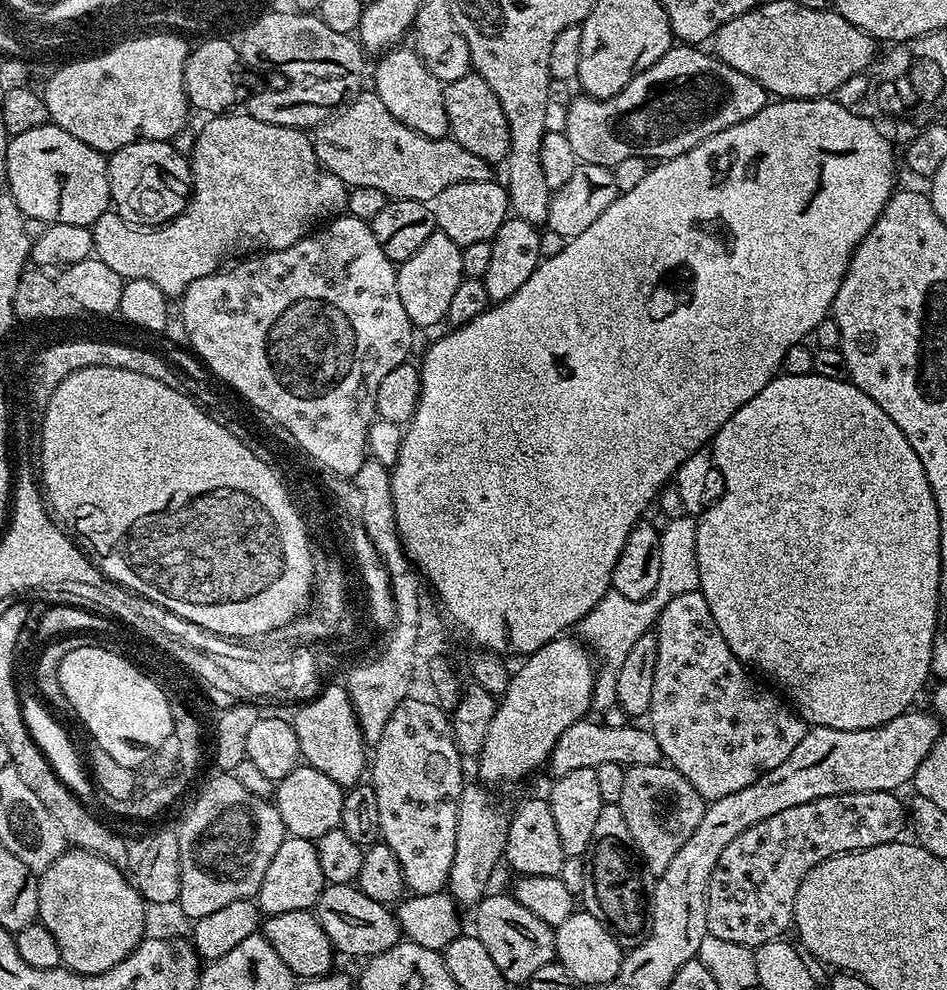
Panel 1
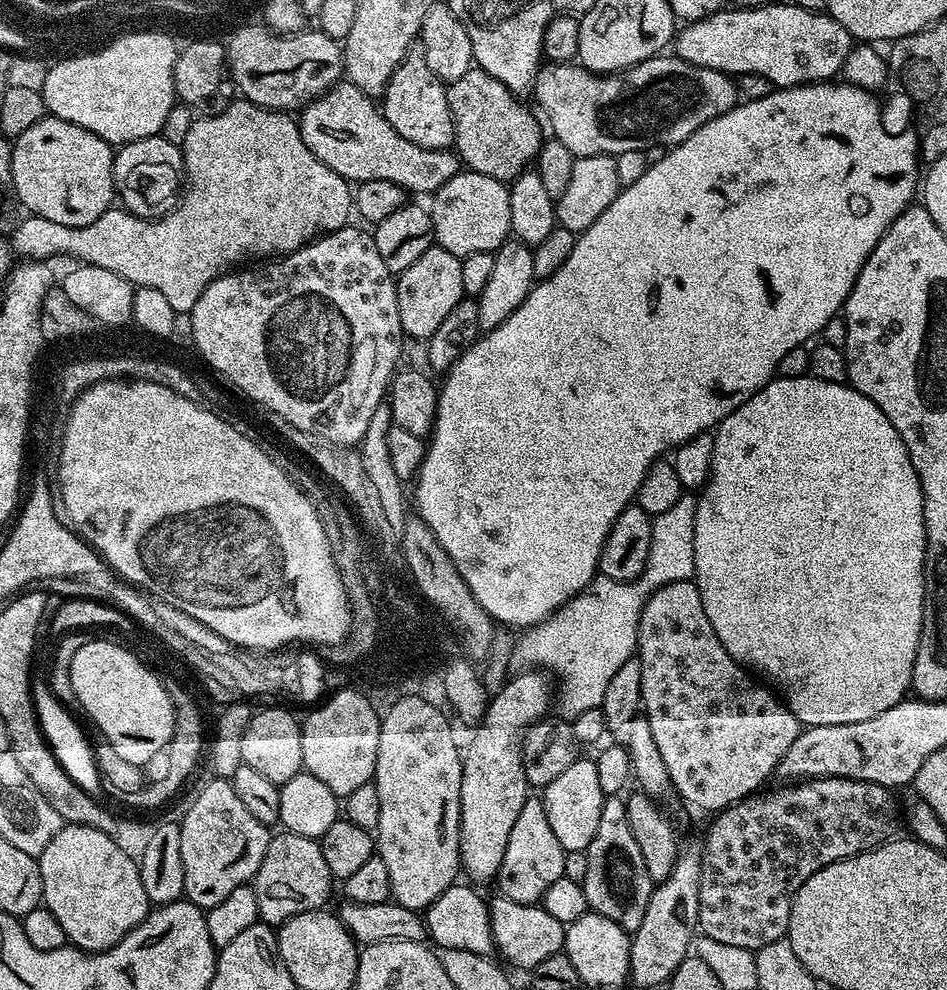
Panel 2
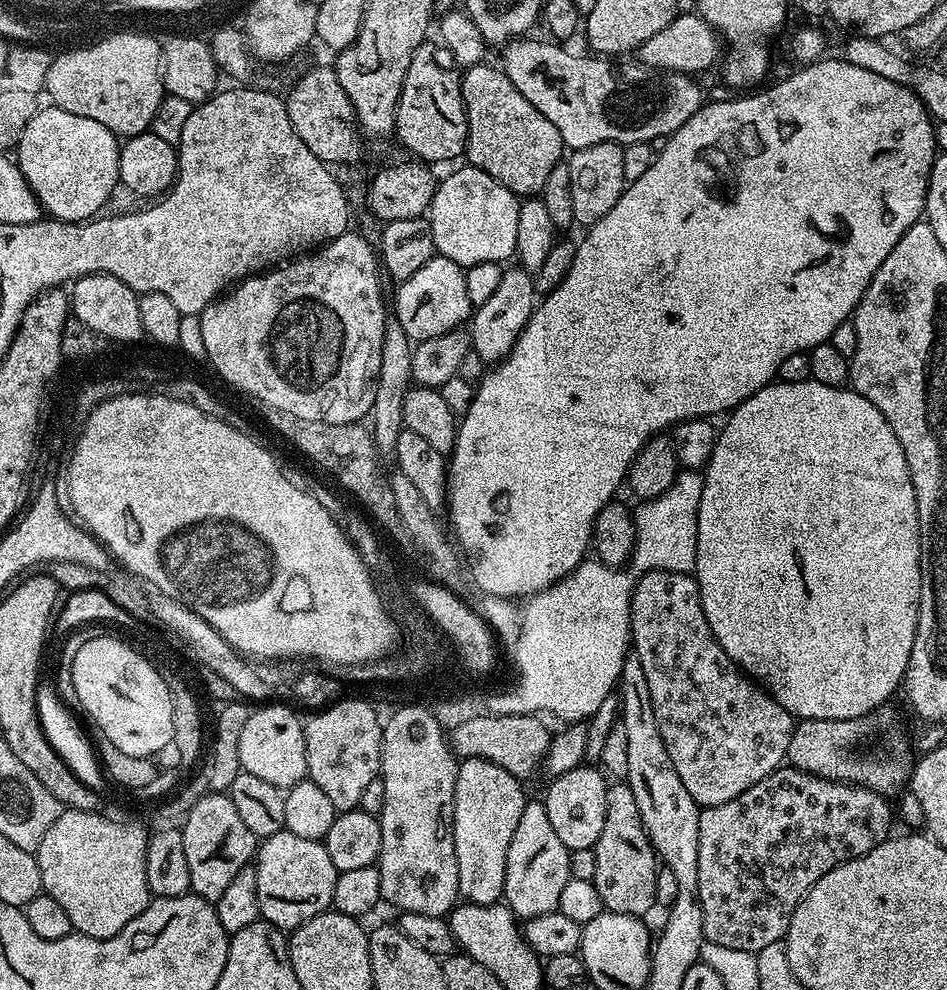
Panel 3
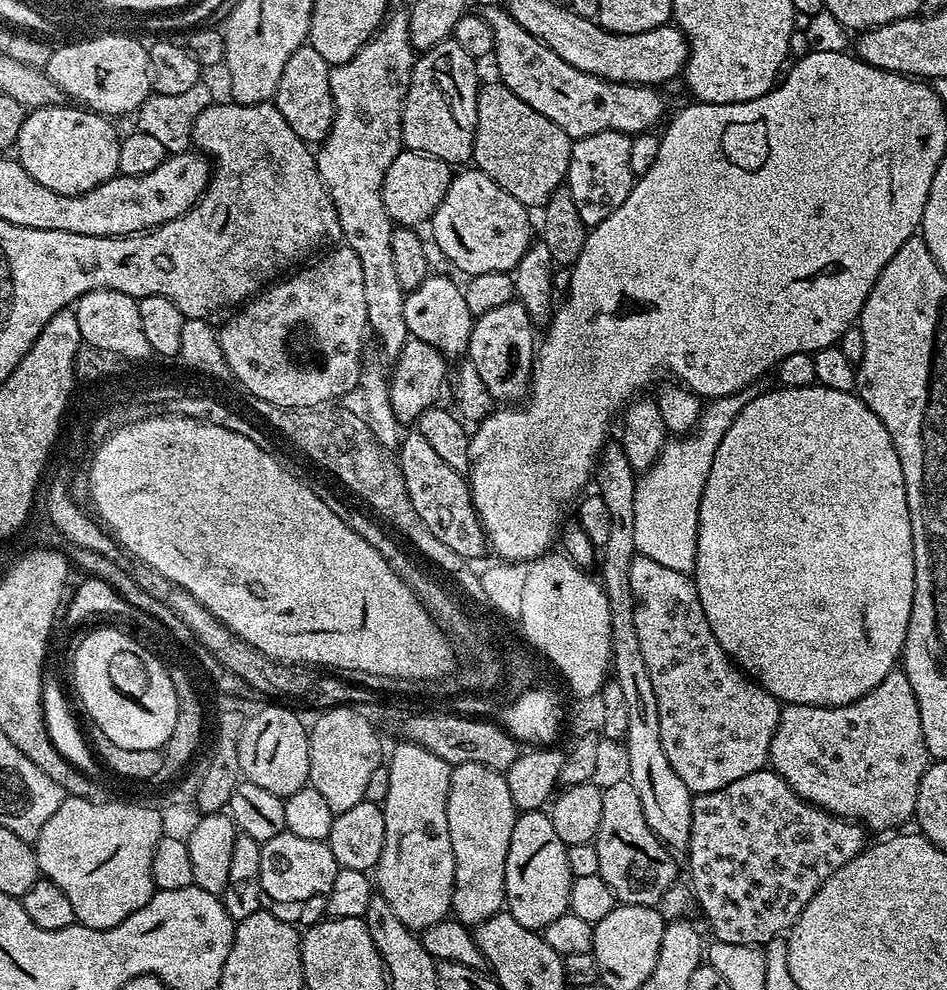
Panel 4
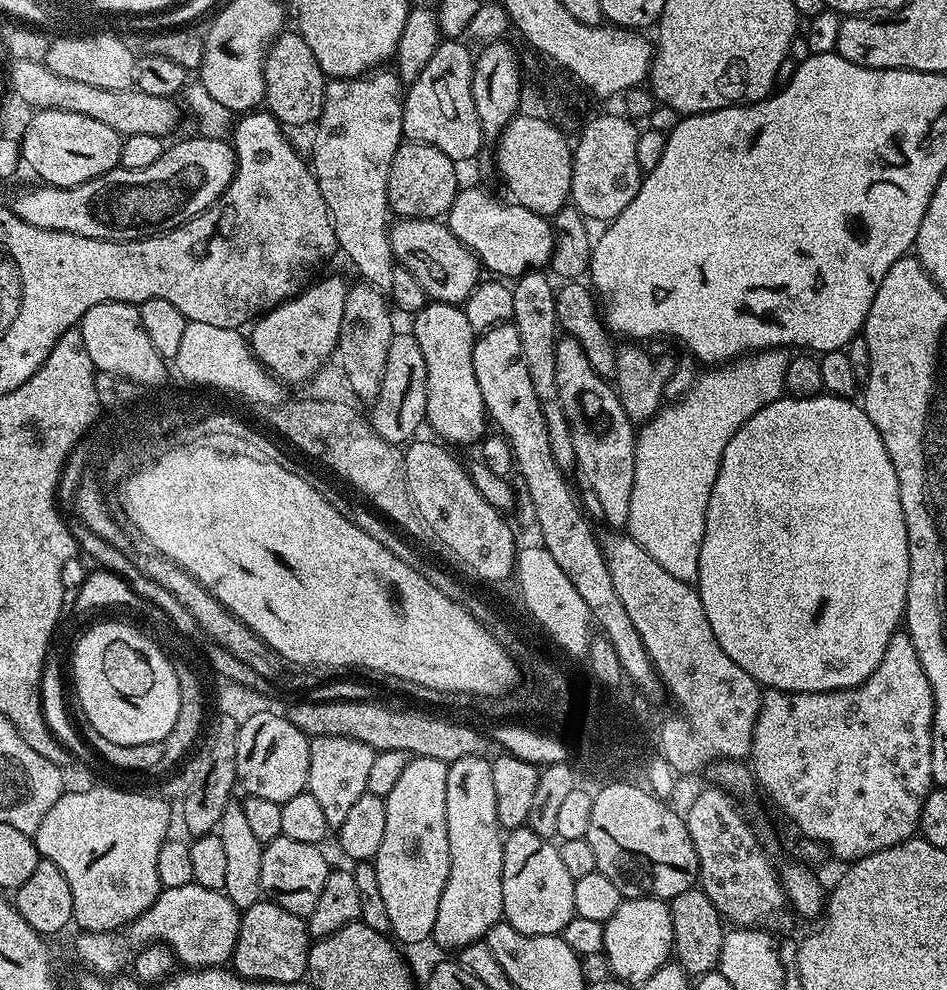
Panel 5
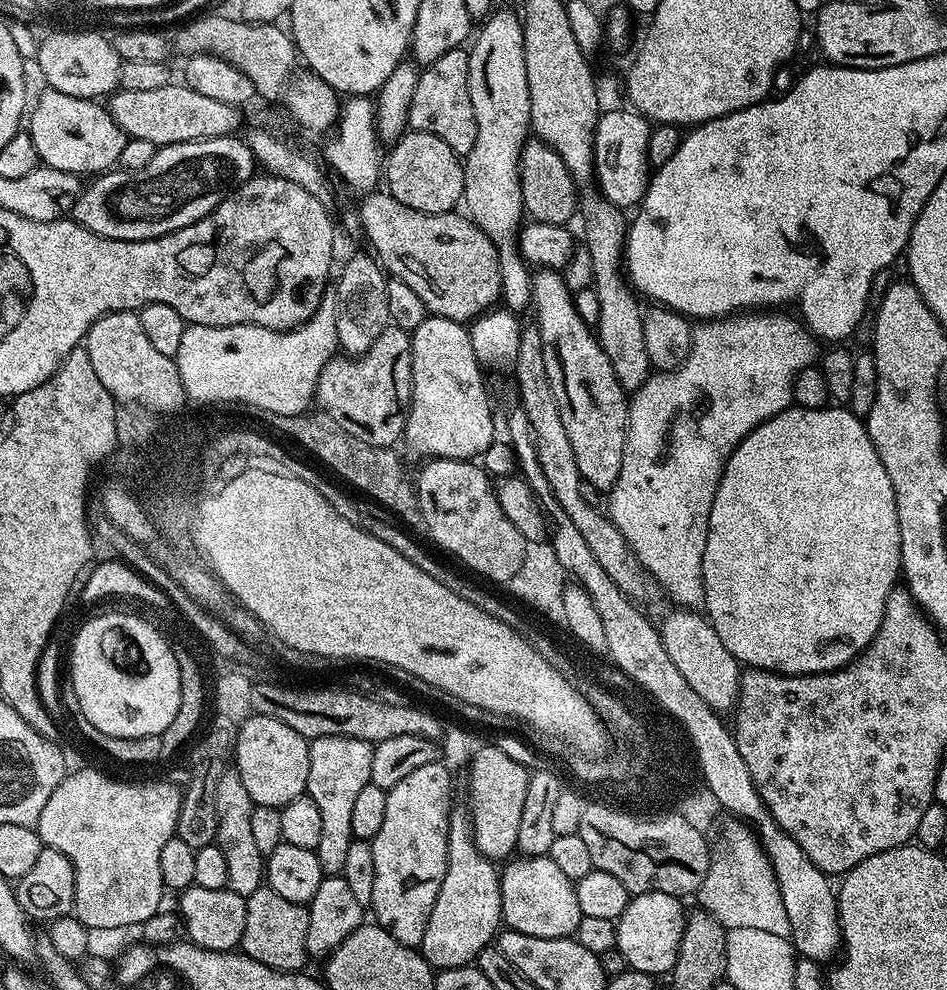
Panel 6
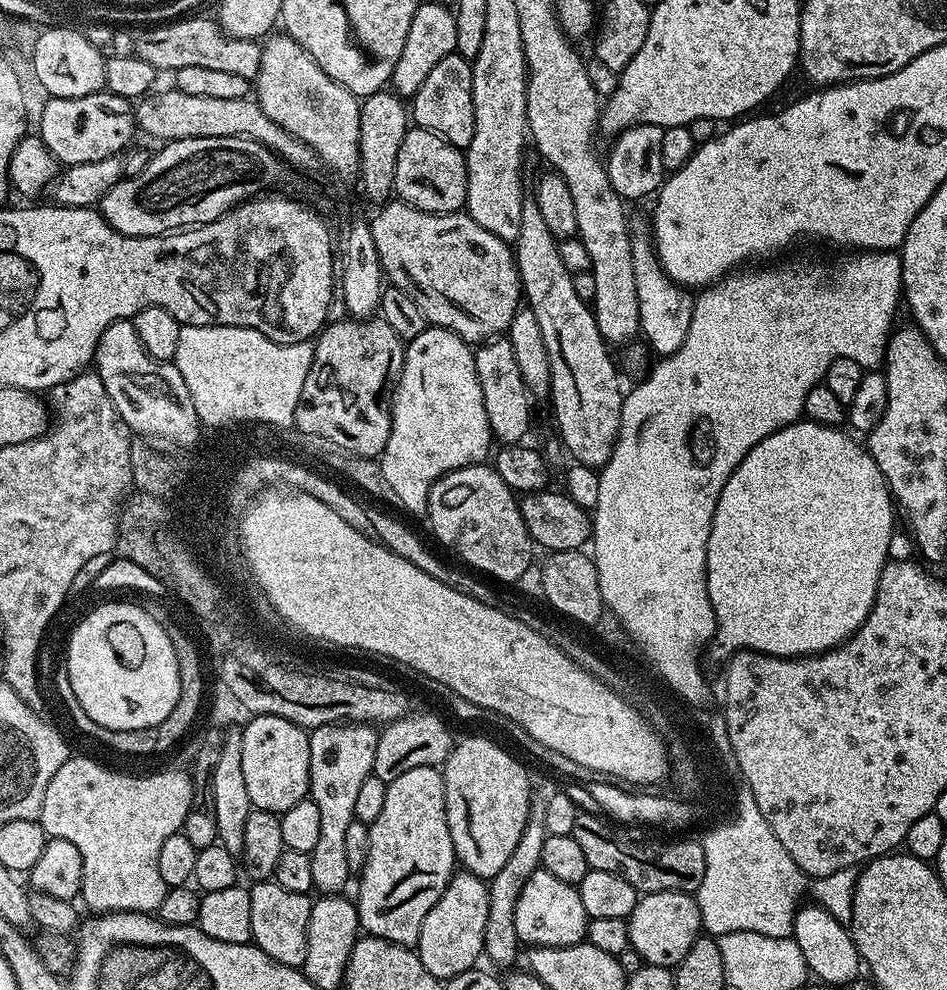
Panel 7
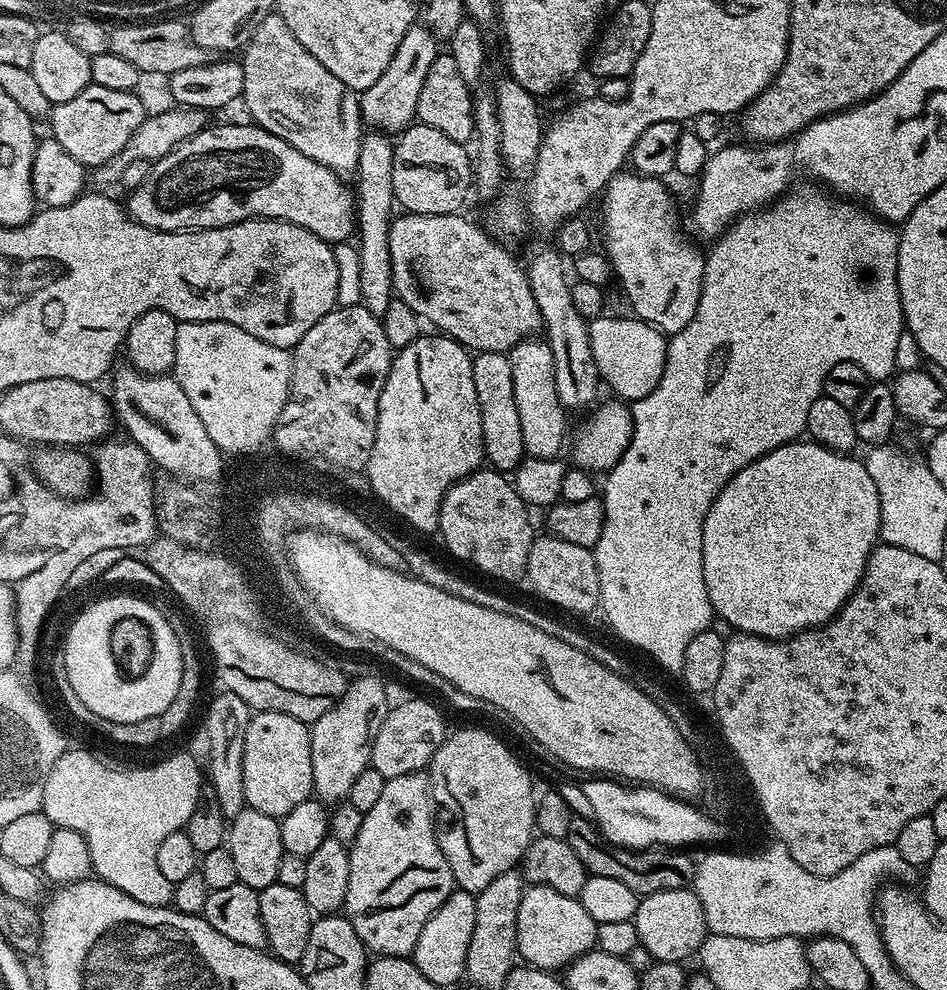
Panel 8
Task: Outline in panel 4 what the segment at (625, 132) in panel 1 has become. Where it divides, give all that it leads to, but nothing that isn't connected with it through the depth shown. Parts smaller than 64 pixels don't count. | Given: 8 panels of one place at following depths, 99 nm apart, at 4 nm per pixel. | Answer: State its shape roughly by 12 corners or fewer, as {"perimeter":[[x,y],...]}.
{"perimeter":[[504,11],[497,35],[499,81],[580,139],[656,126],[655,87],[575,69]]}

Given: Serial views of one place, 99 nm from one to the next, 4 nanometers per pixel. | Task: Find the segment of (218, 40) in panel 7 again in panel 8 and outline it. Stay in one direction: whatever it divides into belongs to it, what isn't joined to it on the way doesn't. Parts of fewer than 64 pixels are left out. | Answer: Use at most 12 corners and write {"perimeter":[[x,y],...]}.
{"perimeter":[[124,22],[108,47],[142,74],[213,63],[187,23]]}

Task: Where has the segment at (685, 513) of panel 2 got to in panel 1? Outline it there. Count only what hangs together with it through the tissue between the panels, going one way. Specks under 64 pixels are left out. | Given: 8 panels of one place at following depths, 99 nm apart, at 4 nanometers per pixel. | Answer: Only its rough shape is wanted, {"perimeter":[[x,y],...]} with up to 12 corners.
{"perimeter":[[696,520],[660,528],[658,586],[610,590],[580,620],[598,661],[593,709],[616,704],[618,670],[666,602],[699,589]]}

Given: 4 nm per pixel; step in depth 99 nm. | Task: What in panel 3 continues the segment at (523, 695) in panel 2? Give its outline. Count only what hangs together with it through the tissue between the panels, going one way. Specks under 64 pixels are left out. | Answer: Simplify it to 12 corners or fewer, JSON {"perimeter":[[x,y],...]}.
{"perimeter":[[489,760],[459,761],[452,837],[460,896],[503,897],[526,803]]}

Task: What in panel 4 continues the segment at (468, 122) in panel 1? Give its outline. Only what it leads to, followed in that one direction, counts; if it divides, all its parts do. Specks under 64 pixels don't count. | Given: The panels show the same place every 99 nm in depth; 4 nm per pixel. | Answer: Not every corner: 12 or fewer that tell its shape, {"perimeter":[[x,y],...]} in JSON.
{"perimeter":[[503,83],[479,89],[471,163],[525,208],[572,142]]}

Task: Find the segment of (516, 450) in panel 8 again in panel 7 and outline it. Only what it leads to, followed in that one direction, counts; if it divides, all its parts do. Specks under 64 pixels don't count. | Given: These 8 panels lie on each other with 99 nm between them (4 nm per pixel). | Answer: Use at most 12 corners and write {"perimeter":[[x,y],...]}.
{"perimeter":[[507,338],[475,353],[486,418],[501,445],[519,445],[533,401]]}

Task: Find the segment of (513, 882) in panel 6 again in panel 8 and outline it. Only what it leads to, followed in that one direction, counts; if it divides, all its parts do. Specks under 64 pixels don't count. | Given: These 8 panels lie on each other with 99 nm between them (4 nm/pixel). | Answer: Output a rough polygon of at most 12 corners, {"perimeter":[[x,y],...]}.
{"perimeter":[[528,884],[516,951],[525,965],[567,969],[596,948],[575,896]]}

